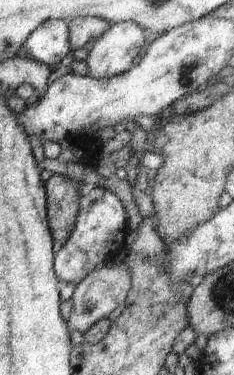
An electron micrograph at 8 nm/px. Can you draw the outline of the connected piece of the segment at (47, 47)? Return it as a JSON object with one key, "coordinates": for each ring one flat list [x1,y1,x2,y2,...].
{"coordinates":[[50,19,36,27,23,44,21,54,33,58,48,68,60,64,72,52,69,26,65,20]]}

